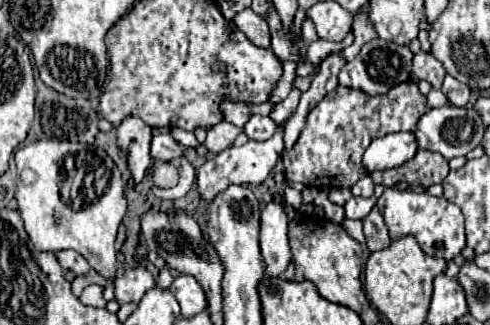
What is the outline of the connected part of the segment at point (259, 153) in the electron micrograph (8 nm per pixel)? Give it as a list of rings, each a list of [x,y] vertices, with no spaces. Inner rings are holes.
[[[278,125],[276,135],[268,141],[252,141],[250,139],[246,145],[232,146],[232,149],[226,149],[224,153],[217,154],[214,159],[208,159],[198,171],[200,197],[206,201],[212,201],[220,191],[224,191],[232,183],[234,185],[260,185],[270,175],[270,171],[274,169],[282,151],[284,151],[282,125]]]

